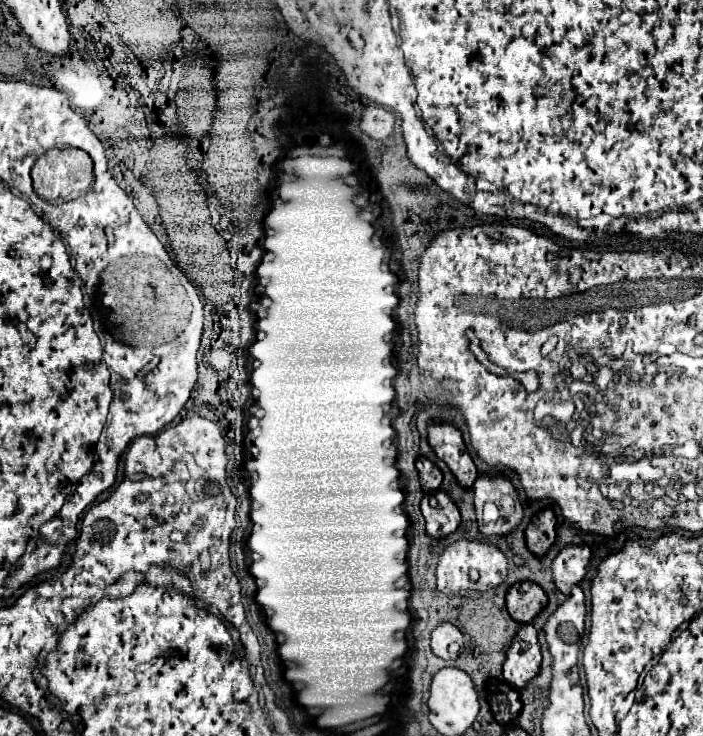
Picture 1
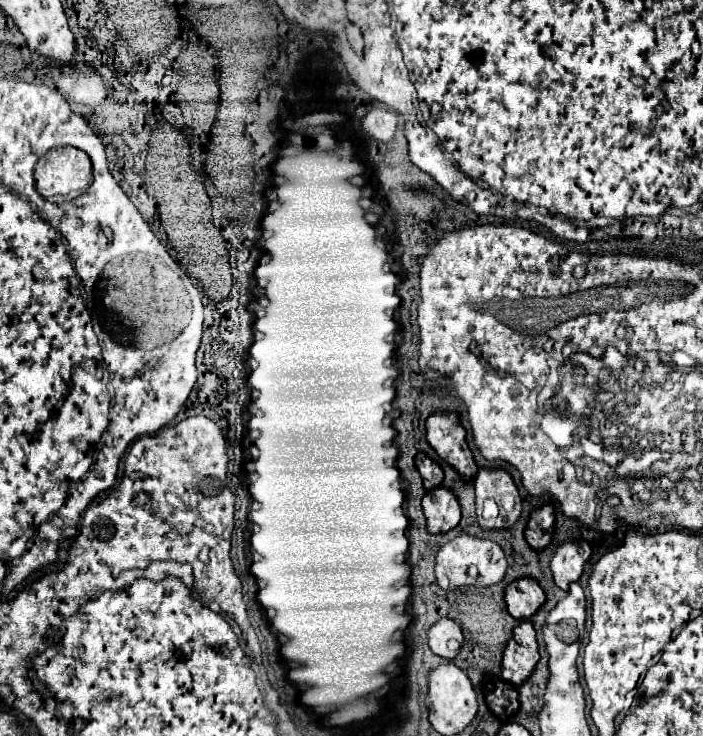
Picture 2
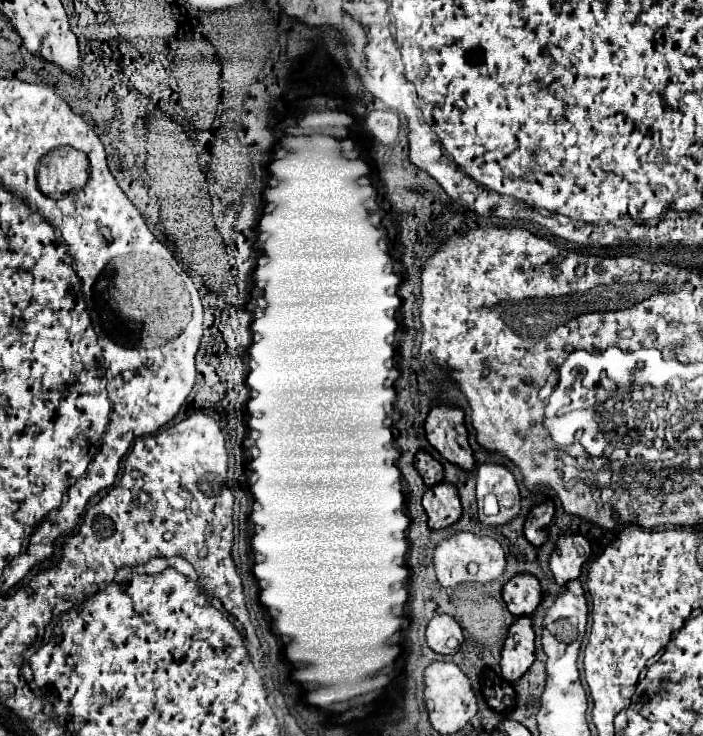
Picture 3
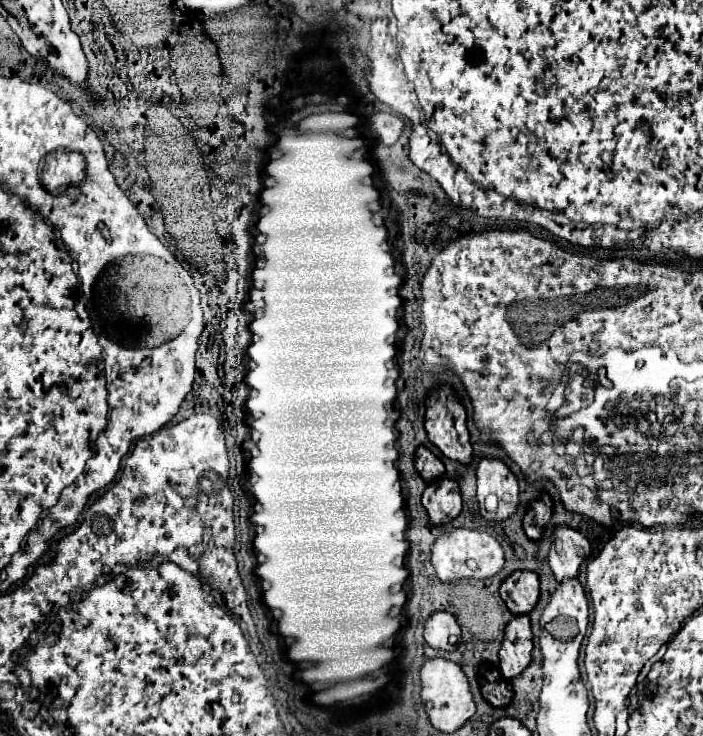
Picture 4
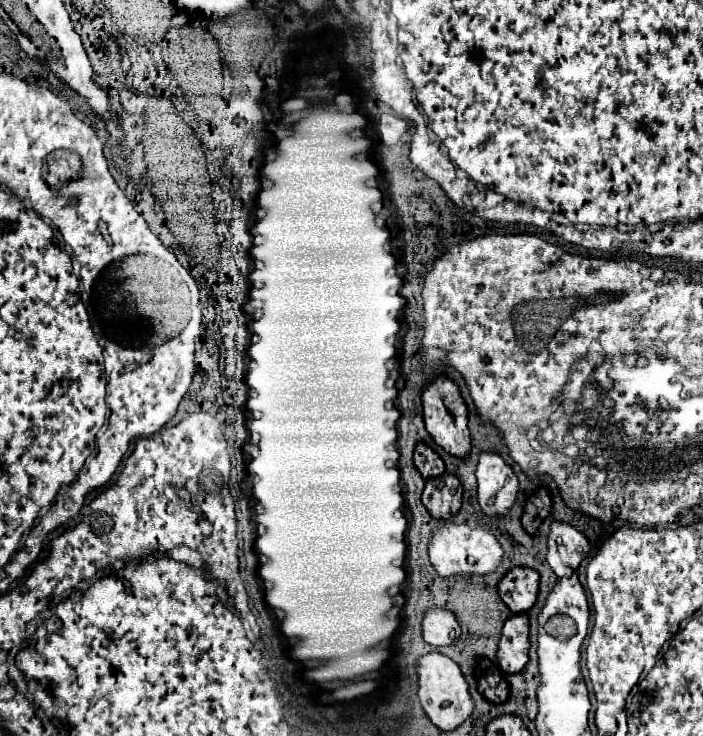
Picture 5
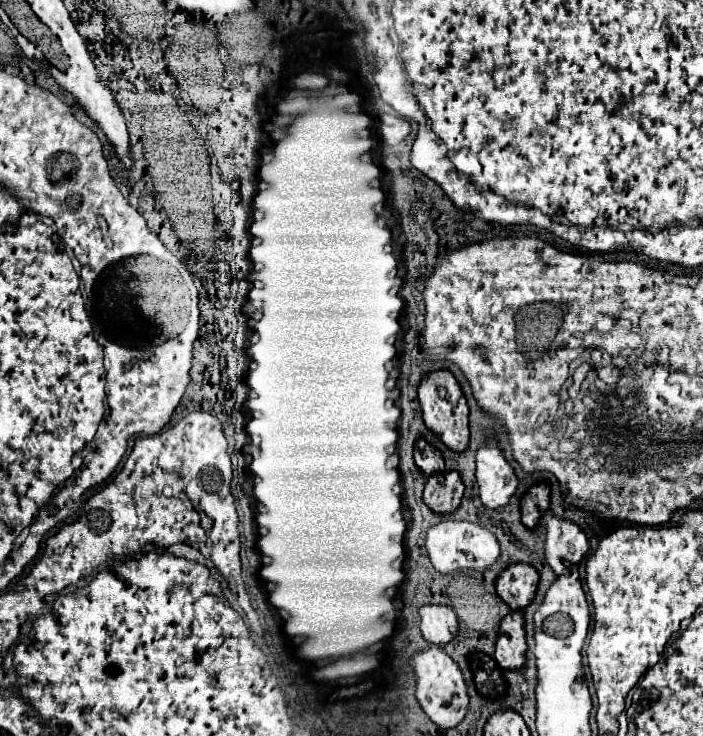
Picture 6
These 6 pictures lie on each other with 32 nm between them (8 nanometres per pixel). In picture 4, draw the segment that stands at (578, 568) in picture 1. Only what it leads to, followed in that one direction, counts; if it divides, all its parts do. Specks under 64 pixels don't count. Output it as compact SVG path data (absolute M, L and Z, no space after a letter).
M554 526L552 548L548 554L548 564L560 582L562 578L578 576L578 568L584 558L590 556L590 542L584 534L570 526Z

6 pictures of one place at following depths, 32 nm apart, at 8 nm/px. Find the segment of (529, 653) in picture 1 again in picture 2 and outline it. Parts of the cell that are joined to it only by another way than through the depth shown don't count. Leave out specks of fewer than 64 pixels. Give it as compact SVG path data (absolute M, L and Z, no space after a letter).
M518 620L518 624L512 630L512 638L508 640L508 644L504 648L504 656L502 656L502 678L518 686L518 684L522 684L532 674L532 668L536 666L538 660L540 660L540 654L538 654L536 632L532 628L532 622L530 620Z

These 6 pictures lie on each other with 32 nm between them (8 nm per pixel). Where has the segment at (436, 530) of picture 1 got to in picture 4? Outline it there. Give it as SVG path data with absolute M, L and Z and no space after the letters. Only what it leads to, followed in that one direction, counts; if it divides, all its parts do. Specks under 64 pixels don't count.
M448 476L432 480L422 494L422 506L426 508L432 524L446 524L456 518L462 510L458 480Z

